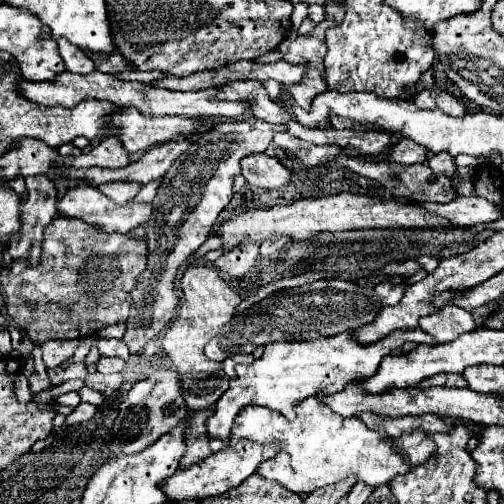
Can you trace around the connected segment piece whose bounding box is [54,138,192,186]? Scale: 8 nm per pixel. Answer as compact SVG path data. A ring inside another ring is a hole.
M178 138L176 142L154 146L138 162L132 162L126 168L118 168L118 170L104 170L104 168L88 168L88 170L66 168L64 170L64 168L54 168L54 174L66 176L66 178L90 180L96 186L110 182L110 180L128 180L128 182L146 184L152 180L160 180L166 174L166 170L172 166L172 162L184 150L188 150L190 144L192 142L188 142L188 138Z

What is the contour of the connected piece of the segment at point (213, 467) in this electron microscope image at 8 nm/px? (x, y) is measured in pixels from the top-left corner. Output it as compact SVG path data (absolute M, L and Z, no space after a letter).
M230 440L226 444L226 448L222 448L220 452L214 452L212 456L204 458L204 462L196 462L190 468L178 468L176 474L172 474L168 480L164 480L160 484L162 492L166 494L168 502L186 502L186 500L204 500L204 498L214 498L214 496L222 496L232 488L238 488L248 476L252 476L258 468L260 462L276 456L278 448L276 444L256 444L256 442L248 442L248 440Z

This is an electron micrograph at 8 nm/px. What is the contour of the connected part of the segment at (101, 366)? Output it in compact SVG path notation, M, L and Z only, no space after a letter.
M100 358L98 362L96 362L96 370L98 372L102 372L102 374L110 374L110 372L120 372L122 368L124 368L124 360L122 358Z

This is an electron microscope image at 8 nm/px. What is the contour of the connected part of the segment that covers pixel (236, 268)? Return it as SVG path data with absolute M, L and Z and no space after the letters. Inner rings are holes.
M244 242L240 250L232 250L232 254L222 254L214 264L216 268L230 274L232 278L238 278L254 266L258 248L260 248L260 242Z

